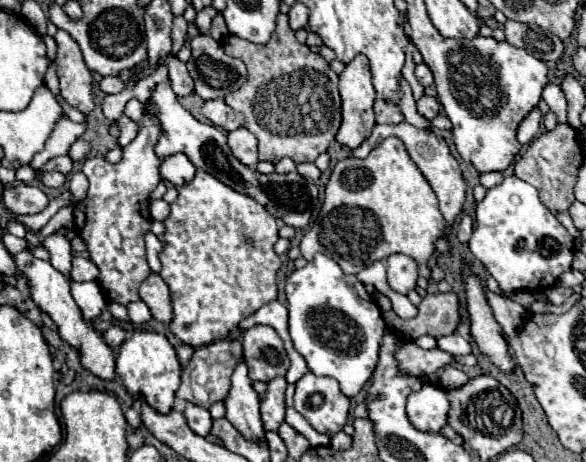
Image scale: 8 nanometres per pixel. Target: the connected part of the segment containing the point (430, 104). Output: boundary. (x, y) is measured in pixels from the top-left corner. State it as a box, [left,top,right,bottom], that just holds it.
[417,96,441,120]

